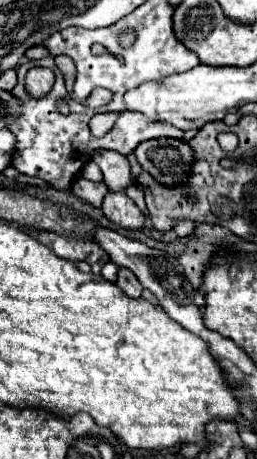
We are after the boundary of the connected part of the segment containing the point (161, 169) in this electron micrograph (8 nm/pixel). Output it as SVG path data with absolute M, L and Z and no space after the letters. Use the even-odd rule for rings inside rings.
M158 138L146 140L134 150L138 162L164 186L178 186L186 180L194 152L184 140Z

